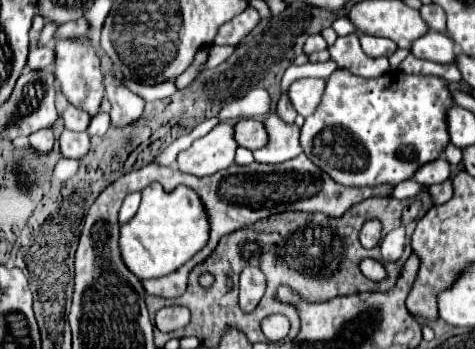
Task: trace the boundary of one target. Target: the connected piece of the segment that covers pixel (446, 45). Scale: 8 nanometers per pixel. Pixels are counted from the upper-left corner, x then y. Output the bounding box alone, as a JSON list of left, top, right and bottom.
[412,32,456,64]

